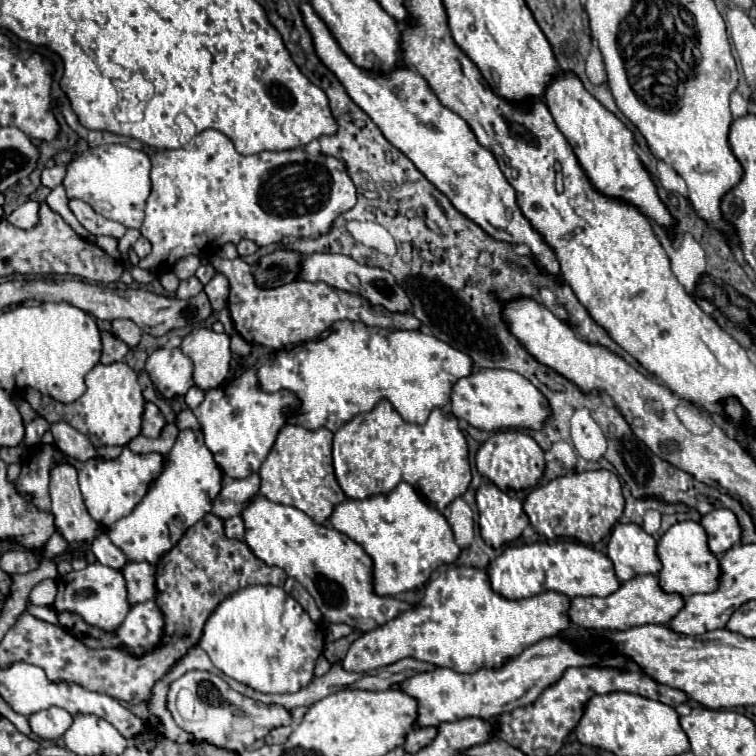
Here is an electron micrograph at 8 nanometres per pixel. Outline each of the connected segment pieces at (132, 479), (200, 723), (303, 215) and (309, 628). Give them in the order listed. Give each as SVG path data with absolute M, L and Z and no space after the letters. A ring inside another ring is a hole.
M127 447L121 451L121 455L117 459L111 459L111 461L91 459L87 463L79 463L69 457L67 457L67 461L77 467L79 485L81 485L81 493L83 493L89 515L103 527L111 527L117 519L131 513L135 509L135 505L145 497L147 489L151 487L151 481L155 481L155 477L159 477L159 469L163 469L161 453L137 455Z
M189 671L169 689L169 711L179 727L189 731L197 741L207 741L229 751L243 753L253 741L263 739L279 725L291 725L291 711L283 705L267 705L233 691L221 677L209 671ZM235 713L243 713L237 717Z
M215 129L197 133L189 149L157 151L151 163L153 189L141 235L151 241L153 251L139 267L153 273L167 273L185 255L217 253L225 243L237 245L245 237L261 247L283 237L325 235L333 219L357 201L343 161L309 155L303 147L241 155L229 137Z
M249 585L229 595L205 623L199 647L227 677L261 693L295 693L313 679L317 655L323 653L325 637L305 609L281 587Z

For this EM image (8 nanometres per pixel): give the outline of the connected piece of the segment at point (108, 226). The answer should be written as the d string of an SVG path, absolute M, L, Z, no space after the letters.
M69 199L69 209L73 211L73 215L77 217L77 221L93 235L111 235L111 237L123 237L125 235L125 227L117 221L109 221L103 215L95 213L85 201L79 199Z

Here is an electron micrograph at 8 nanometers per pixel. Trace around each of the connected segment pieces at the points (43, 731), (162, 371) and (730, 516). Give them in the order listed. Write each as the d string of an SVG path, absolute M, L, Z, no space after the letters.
M49 707L29 717L33 733L49 741L57 741L59 737L63 737L63 733L71 727L71 721L73 721L73 715L59 707Z
M155 349L145 371L165 399L183 397L193 387L193 361L181 349Z
M715 509L703 515L701 525L709 535L709 549L717 557L721 557L735 543L739 543L743 535L735 513L729 509Z

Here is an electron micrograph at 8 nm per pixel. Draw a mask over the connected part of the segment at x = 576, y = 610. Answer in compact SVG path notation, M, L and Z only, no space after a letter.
M639 575L621 583L621 589L609 597L575 597L571 601L569 617L571 617L571 623L583 629L625 631L625 629L649 625L649 623L667 625L683 609L683 605L685 605L685 599L679 597L679 593L663 593L663 589L659 589L657 575Z

